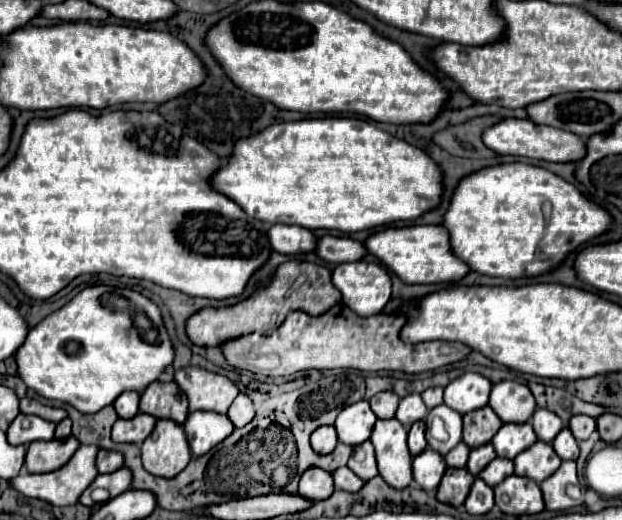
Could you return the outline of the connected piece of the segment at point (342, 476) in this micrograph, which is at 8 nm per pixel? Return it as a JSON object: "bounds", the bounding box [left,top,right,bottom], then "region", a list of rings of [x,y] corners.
{"bounds":[332,467,364,493],"region":[[[340,467],[340,469],[336,469],[336,471],[332,473],[332,477],[334,477],[334,483],[336,483],[340,489],[350,491],[350,493],[362,489],[362,485],[364,485],[364,481],[362,481],[358,475],[354,475],[348,467]]]}

